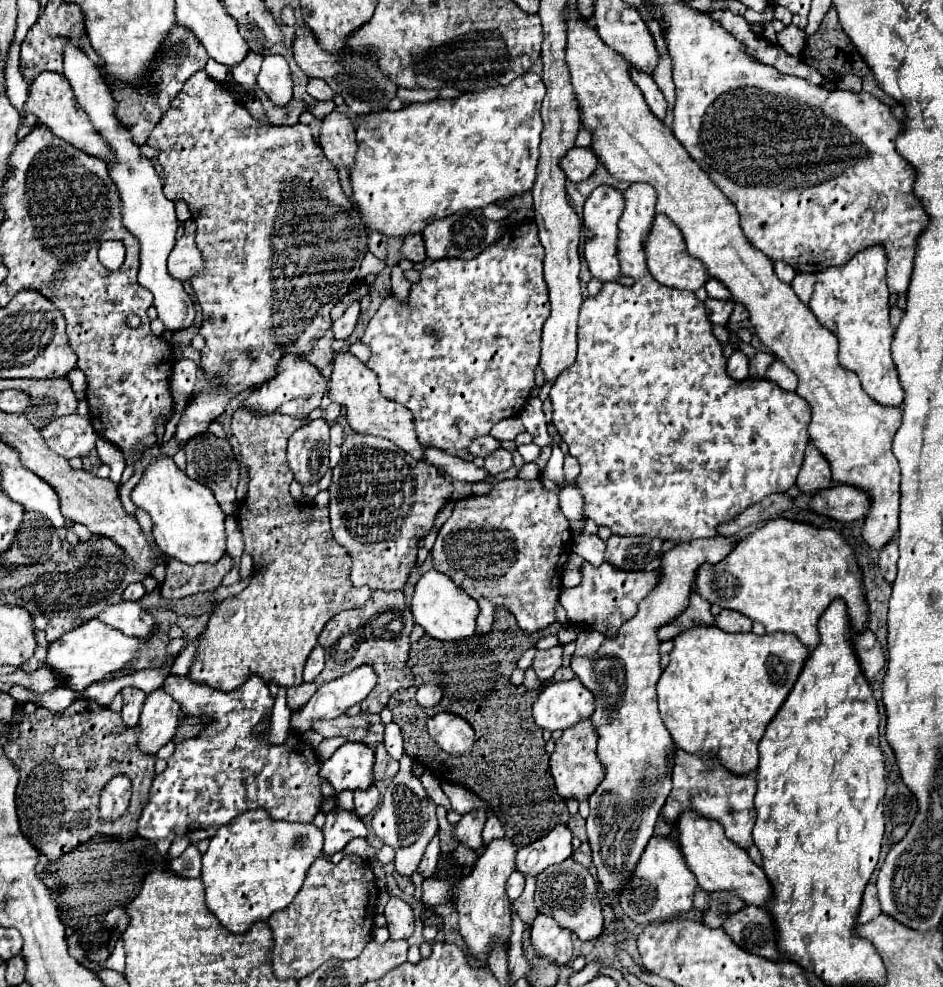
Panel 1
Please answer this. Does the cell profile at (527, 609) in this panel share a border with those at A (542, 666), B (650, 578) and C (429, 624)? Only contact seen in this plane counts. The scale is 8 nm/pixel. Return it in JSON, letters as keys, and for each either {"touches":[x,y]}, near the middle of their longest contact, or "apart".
{"A":"apart","B":{"touches":[558,594]},"C":{"touches":[464,591]}}

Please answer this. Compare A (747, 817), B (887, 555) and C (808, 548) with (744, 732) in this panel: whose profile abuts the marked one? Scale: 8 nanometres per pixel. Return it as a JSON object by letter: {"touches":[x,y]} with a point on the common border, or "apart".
{"A":{"touches":[716,761]},"B":"apart","C":{"touches":[794,635]}}

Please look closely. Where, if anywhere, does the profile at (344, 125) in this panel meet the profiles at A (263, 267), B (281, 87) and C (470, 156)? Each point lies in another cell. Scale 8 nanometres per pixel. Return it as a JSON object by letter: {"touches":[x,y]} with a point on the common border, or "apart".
{"A":{"touches":[326,156]},"B":"apart","C":{"touches":[357,148]}}

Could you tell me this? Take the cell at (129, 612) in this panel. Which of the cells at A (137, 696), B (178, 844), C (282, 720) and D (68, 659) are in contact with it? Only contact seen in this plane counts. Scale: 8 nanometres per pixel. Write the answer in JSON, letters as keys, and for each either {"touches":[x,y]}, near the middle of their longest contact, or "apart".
{"A":"apart","B":"apart","C":"apart","D":{"touches":[120,630]}}

